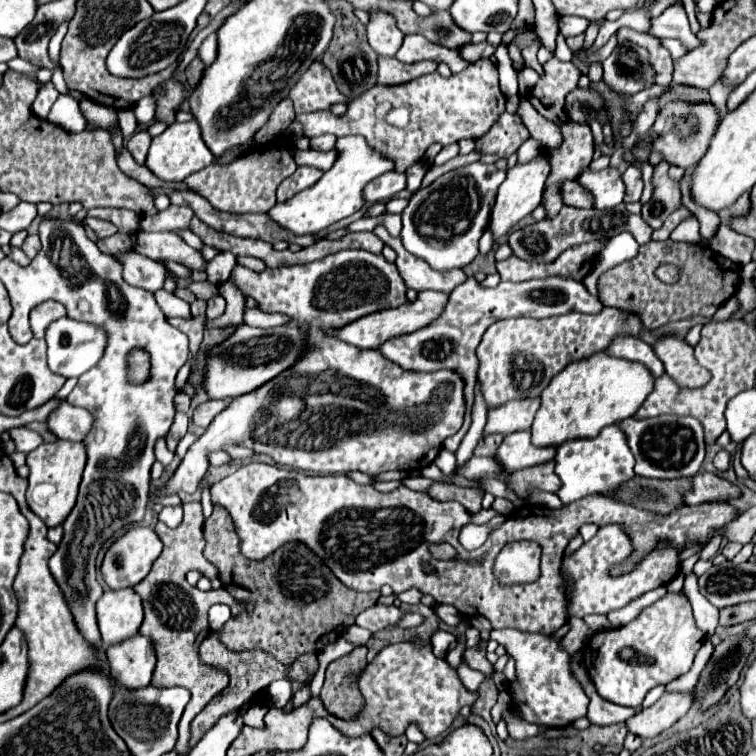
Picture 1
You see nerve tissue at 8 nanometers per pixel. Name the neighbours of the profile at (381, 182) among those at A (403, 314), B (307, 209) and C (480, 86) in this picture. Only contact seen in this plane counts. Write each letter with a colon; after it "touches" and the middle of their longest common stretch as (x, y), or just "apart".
A: apart
B: touches (370, 181)
C: touches (398, 171)

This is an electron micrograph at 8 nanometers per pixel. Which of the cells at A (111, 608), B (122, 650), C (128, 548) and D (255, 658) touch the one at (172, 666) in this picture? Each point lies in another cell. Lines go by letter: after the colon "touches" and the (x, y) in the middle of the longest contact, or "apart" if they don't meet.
A: touches (142, 606)
B: touches (154, 654)
C: touches (155, 558)
D: touches (214, 695)

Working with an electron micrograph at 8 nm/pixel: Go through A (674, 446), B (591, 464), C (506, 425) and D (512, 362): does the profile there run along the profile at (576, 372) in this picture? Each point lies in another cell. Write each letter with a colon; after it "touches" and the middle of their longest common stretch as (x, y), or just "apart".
A: touches (623, 418)
B: touches (584, 438)
C: touches (535, 413)
D: touches (566, 367)

